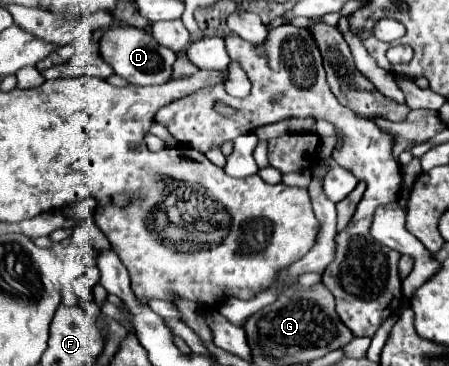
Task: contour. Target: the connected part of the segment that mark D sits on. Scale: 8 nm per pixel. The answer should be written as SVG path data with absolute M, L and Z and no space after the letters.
M113 25L101 39L101 57L107 61L113 71L131 85L161 85L171 79L175 53L167 47L161 47L147 31L127 25Z

